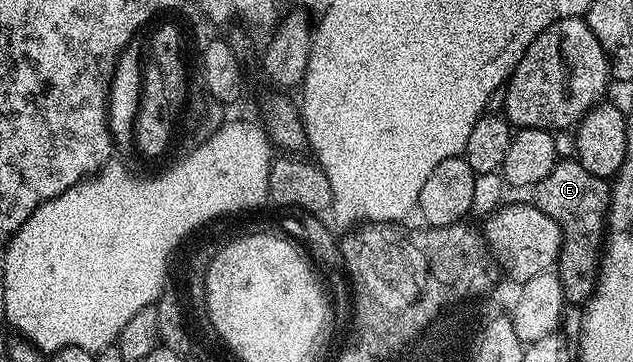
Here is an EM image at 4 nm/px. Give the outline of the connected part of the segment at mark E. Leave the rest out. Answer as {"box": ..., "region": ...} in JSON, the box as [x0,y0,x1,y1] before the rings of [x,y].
{"box":[533,160,611,304],"region":[[[558,160],[536,185],[533,205],[556,220],[562,229],[562,250],[558,254],[556,273],[562,279],[567,303],[585,304],[594,293],[611,193],[607,179],[592,176],[592,172],[588,172],[588,168],[581,166],[577,160]]]}

